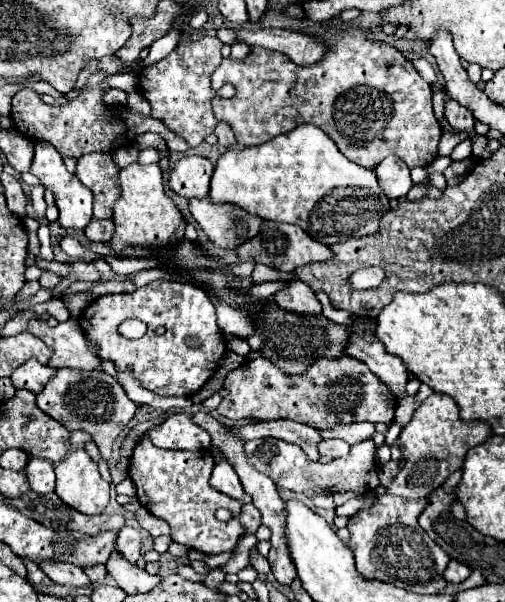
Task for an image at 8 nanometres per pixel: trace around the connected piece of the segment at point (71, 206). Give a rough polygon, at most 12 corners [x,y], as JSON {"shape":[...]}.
{"shape":[[46,142],[34,144],[30,172],[54,192],[60,226],[84,230],[92,192]]}

